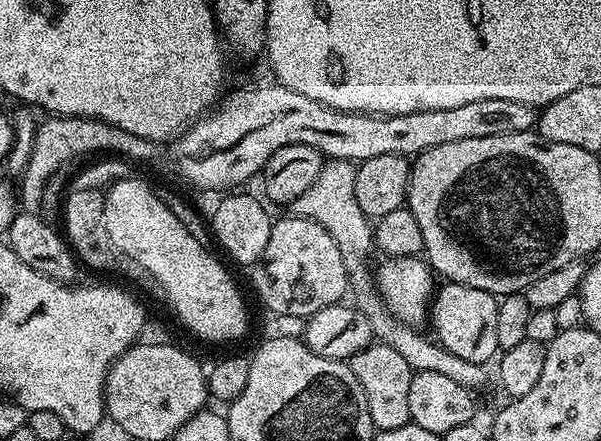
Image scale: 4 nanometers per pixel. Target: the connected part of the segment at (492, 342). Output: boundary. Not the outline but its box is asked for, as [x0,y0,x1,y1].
[429,281,499,364]

